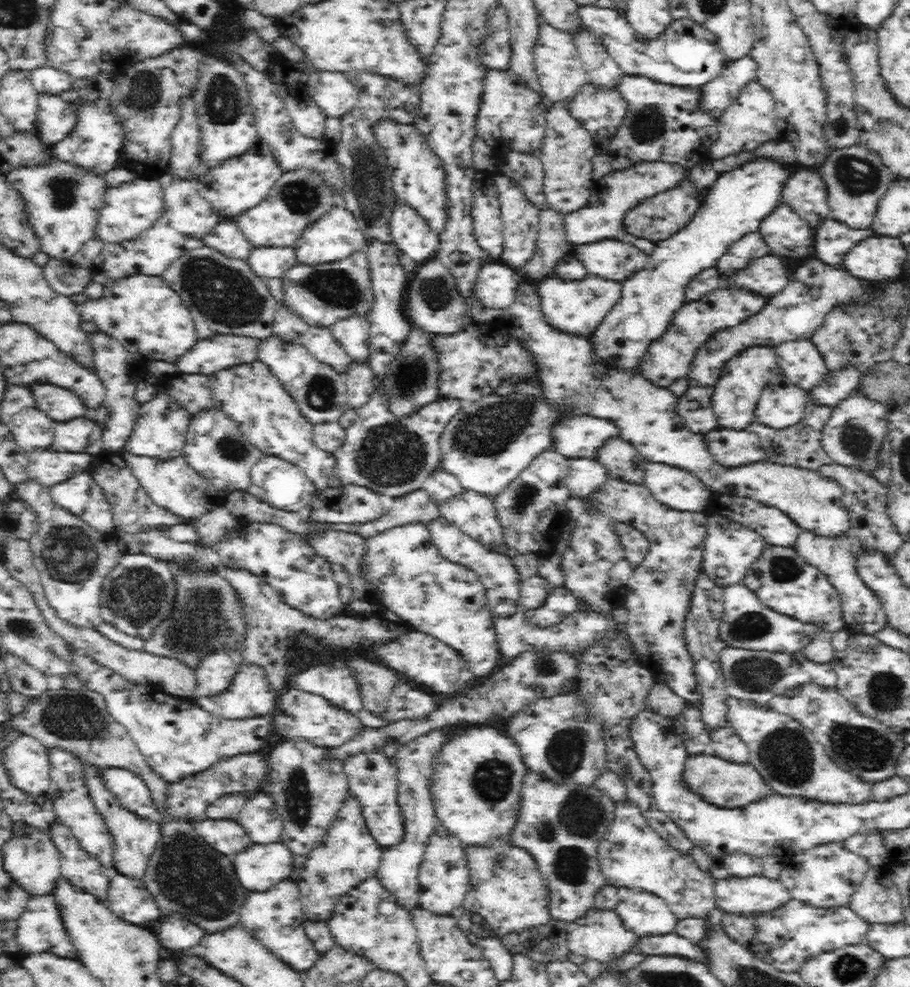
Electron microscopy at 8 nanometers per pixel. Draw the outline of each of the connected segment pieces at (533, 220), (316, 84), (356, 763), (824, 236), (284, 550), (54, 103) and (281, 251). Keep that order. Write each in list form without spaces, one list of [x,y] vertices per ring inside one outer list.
[[[495,173],[494,180],[496,186],[498,186],[498,198],[500,199],[503,224],[503,249],[499,262],[508,264],[508,266],[519,271],[536,254],[540,211],[527,199],[527,196],[517,184],[513,182],[510,184],[509,178]]]
[[[319,70],[302,88],[327,118],[341,118],[359,104],[359,91],[343,72]]]
[[[381,748],[372,749],[371,751],[360,751],[348,755],[343,761],[343,772],[349,781],[349,789],[360,800],[363,807],[363,816],[368,825],[370,834],[384,848],[390,848],[400,845],[406,836],[405,819],[398,803],[398,765],[396,757],[386,756]]]
[[[824,220],[814,230],[814,258],[841,267],[842,259],[851,248],[875,235],[872,226],[856,229],[838,220]]]
[[[237,517],[237,524],[213,545],[202,545],[192,524],[176,524],[139,530],[134,534],[139,549],[156,560],[179,565],[190,574],[220,574],[228,570],[246,570],[276,591],[290,607],[319,619],[344,612],[338,596],[339,585],[333,577],[332,564],[316,553],[308,540],[286,528],[265,522],[248,522]]]
[[[43,92],[39,97],[36,135],[41,142],[56,145],[72,132],[79,105],[66,103],[59,95]]]
[[[259,246],[250,252],[247,261],[250,268],[264,279],[281,278],[285,270],[297,265],[294,246]]]

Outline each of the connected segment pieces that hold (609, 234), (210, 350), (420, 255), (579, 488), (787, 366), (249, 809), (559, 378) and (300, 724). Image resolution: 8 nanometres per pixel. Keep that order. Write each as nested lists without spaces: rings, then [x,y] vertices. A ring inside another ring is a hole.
[[[640,161],[626,170],[610,171],[606,176],[594,181],[592,198],[589,198],[586,206],[564,215],[564,227],[568,232],[566,234],[568,239],[572,244],[590,244],[590,242],[600,242],[600,240],[612,238],[612,240],[632,242],[634,246],[638,246],[640,250],[648,252],[649,255],[657,244],[651,240],[630,236],[624,230],[624,212],[657,194],[676,189],[682,184],[682,181],[688,178],[689,169],[678,163]]]
[[[222,335],[208,342],[200,340],[194,350],[189,350],[190,354],[180,358],[179,373],[210,376],[232,366],[257,362],[262,344],[262,339],[238,335]]]
[[[400,199],[390,218],[390,234],[396,245],[419,263],[434,259],[440,246],[439,235],[432,232],[427,221]]]
[[[588,458],[569,459],[569,469],[565,478],[566,486],[574,498],[583,498],[609,478],[607,471],[594,472],[594,460]]]
[[[810,339],[789,341],[775,348],[779,369],[793,384],[810,390],[821,384],[829,369],[825,358]]]
[[[259,791],[254,798],[248,799],[239,816],[238,822],[246,829],[252,842],[260,845],[281,842],[284,824],[276,802],[269,794]]]
[[[520,282],[518,299],[508,308],[508,314],[510,336],[535,362],[535,381],[550,403],[565,402],[579,410],[579,414],[609,418],[620,427],[621,439],[632,444],[646,460],[680,466],[694,473],[710,487],[713,495],[720,492],[758,500],[784,511],[798,526],[818,534],[834,537],[850,530],[849,512],[842,502],[844,491],[838,481],[816,470],[796,466],[764,462],[737,469],[718,466],[704,445],[705,436],[688,429],[678,413],[679,397],[666,388],[652,385],[641,374],[628,375],[617,369],[598,367],[589,338],[566,335],[544,321],[536,285]]]
[[[292,688],[286,694],[282,692],[277,704],[278,714],[276,714],[276,734],[281,737],[304,737],[308,741],[321,747],[329,749],[338,748],[350,742],[364,732],[366,726],[358,718],[357,713],[352,713],[342,707],[336,706],[319,694],[312,694],[302,689]]]

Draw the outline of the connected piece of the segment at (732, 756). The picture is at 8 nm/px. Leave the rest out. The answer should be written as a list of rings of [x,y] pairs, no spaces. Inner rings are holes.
[[[729,722],[709,730],[708,752],[732,762],[748,763],[749,748]]]

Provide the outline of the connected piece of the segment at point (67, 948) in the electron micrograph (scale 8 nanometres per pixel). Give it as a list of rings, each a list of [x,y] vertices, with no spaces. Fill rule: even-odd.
[[[54,893],[31,895],[26,910],[18,918],[16,943],[26,954],[50,951],[76,958]]]

